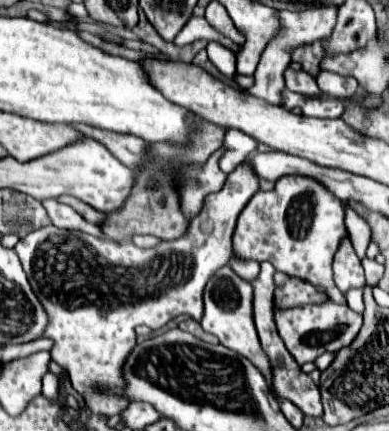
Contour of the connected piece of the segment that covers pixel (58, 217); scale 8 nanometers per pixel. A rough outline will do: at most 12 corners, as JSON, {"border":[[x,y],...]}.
{"border":[[57,199],[41,201],[53,225],[81,229],[103,237],[97,225],[85,221]]}

